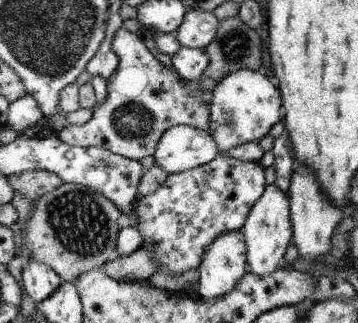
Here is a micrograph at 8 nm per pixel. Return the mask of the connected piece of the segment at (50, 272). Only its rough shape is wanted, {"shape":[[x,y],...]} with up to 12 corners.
{"shape":[[31,260],[22,268],[24,291],[35,303],[63,281],[50,265]]}

